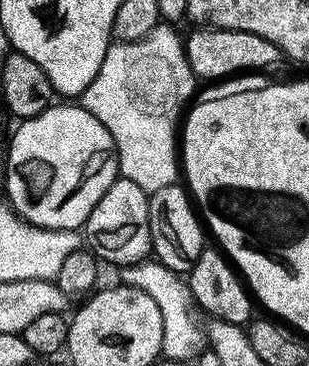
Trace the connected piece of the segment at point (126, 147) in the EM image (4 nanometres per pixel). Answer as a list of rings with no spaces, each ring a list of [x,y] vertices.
[[[160,25],[144,41],[135,43],[115,42],[104,57],[104,65],[92,81],[92,85],[80,97],[81,106],[86,108],[116,141],[118,150],[118,170],[121,178],[140,185],[147,195],[155,195],[160,189],[175,186],[180,179],[180,124],[184,112],[191,106],[196,80],[192,65],[186,56],[183,36],[177,35],[170,25]]]

